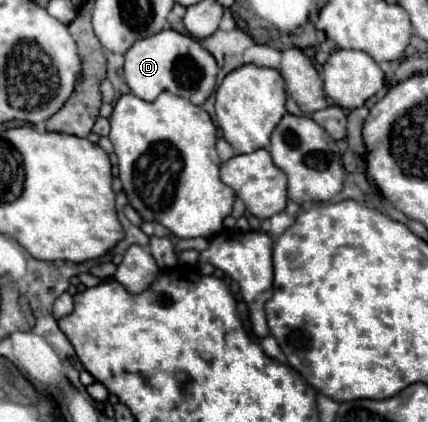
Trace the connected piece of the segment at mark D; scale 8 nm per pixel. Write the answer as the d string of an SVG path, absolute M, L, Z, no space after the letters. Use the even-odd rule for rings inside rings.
M164 29L152 39L140 39L124 55L124 77L132 93L144 101L154 101L162 91L180 95L194 105L202 105L216 87L218 65L214 57L200 47L200 43L188 35L180 35L172 29Z

